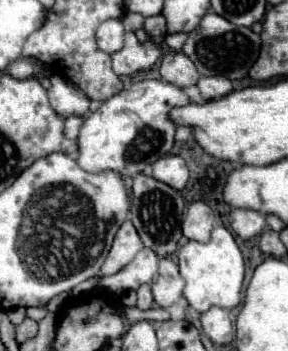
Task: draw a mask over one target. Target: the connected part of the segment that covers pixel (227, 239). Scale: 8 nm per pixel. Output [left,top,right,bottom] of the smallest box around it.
[177,226,245,312]

